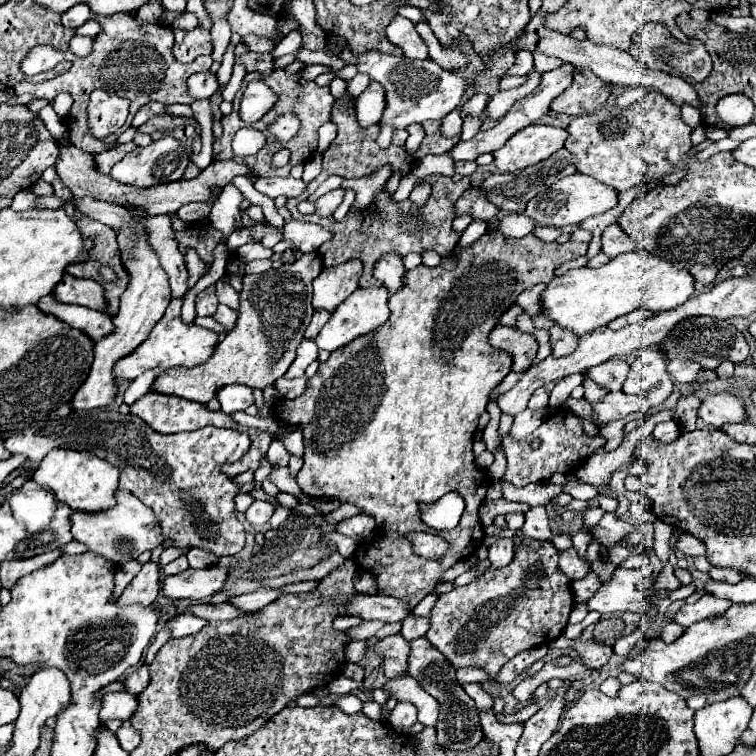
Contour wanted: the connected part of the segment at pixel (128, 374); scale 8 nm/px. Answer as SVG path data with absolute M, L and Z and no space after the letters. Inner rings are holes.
M171 299L163 319L149 333L149 339L145 339L145 343L141 343L141 347L137 347L133 353L121 357L113 365L115 379L133 381L147 369L171 369L177 365L193 367L193 365L199 365L211 357L215 345L219 343L219 335L209 329L201 329L197 325L185 325L181 321L181 305L183 305L183 299Z

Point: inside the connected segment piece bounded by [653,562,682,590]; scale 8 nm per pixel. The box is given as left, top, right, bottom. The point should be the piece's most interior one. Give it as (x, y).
(666, 580)

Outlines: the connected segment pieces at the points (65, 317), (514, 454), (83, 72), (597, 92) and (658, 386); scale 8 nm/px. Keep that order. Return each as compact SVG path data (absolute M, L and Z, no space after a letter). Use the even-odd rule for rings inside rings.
M47 295L43 299L43 311L49 315L55 315L57 319L65 321L67 325L79 329L81 333L89 335L93 343L101 341L105 335L113 333L113 321L103 311L89 311L87 307L77 305L65 305L53 299L53 295Z
M559 409L551 417L547 417L527 441L515 443L511 441L511 437L505 437L503 447L507 455L507 471L503 477L513 485L527 485L533 481L545 481L553 473L573 473L581 465L581 461L585 461L603 443L605 439L601 435L591 439L583 433L583 425L577 415L567 409Z
M93 15L93 19L101 25L99 35L93 39L93 51L87 57L77 57L70 50L63 53L63 57L73 63L73 67L43 83L29 83L21 81L15 83L15 93L23 95L29 93L31 97L43 97L47 101L53 101L57 93L71 93L73 97L73 107L67 117L67 127L69 127L69 137L71 143L87 153L97 155L105 150L111 149L118 137L126 131L133 120L133 115L137 109L149 101L159 101L159 103L193 103L193 97L187 95L185 81L189 75L197 71L205 71L211 67L213 59L211 57L197 57L193 63L183 65L173 57L173 29L161 23L137 23L133 15ZM93 89L105 89L105 91L117 91L117 95L125 95L125 99L131 101L129 115L125 124L115 133L105 139L97 140L89 137L87 133L87 101L89 93Z
M575 67L573 83L551 103L553 111L567 115L587 115L597 111L609 97L609 87L593 71Z
M647 347L641 349L637 359L631 363L623 393L643 395L653 407L657 407L669 397L673 387L675 383L669 379L665 357L655 351L655 347Z

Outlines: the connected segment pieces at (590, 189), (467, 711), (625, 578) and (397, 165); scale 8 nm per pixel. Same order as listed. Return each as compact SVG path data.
M582 173L569 175L557 183L553 183L547 191L535 195L525 209L525 215L531 217L537 225L547 225L547 227L565 227L565 225L577 225L587 217L599 215L609 211L611 207L617 205L617 191L613 191L609 185L599 183L593 177L587 177Z
M417 637L409 641L411 653L409 653L409 675L417 679L417 683L433 695L441 703L441 713L437 719L437 737L439 745L443 749L471 749L475 747L481 739L481 725L479 725L479 713L475 709L473 699L463 691L463 687L455 681L455 669L445 661L445 657L425 639Z
M650 556L650 563L639 569L617 567L609 581L585 603L589 611L613 613L613 611L641 611L643 619L647 613L647 595L637 591L637 583L643 577L649 577L654 571L662 569L663 563L655 556Z
M337 103L333 105L331 109L331 121L337 125L337 137L335 141L331 143L328 149L322 154L322 169L321 173L307 185L307 189L297 197L297 199L289 199L287 201L287 209L293 213L293 219L303 219L301 213L297 213L297 203L299 199L305 199L309 197L317 185L321 181L325 181L329 175L341 175L345 179L357 179L357 177L365 177L369 173L373 173L377 167L381 167L383 163L389 163L393 167L393 171L401 169L403 173L407 173L411 167L405 165L405 147L395 147L391 145L389 149L379 149L375 145L375 137L379 135L379 125L373 125L373 127L367 127L367 129L361 129L359 123L357 123L357 117L351 109L339 109Z

